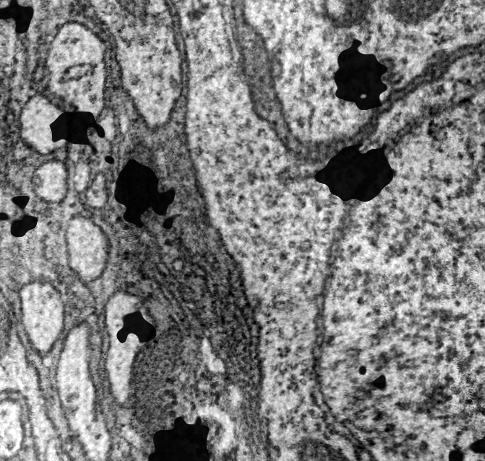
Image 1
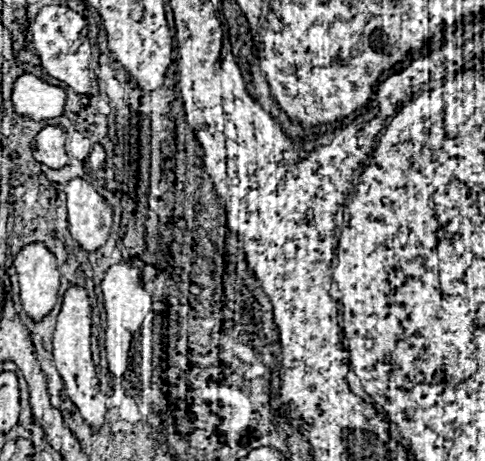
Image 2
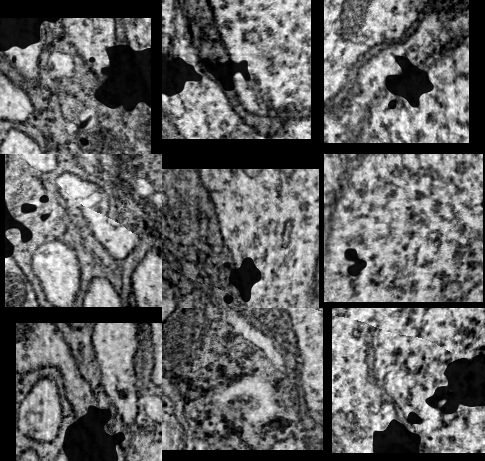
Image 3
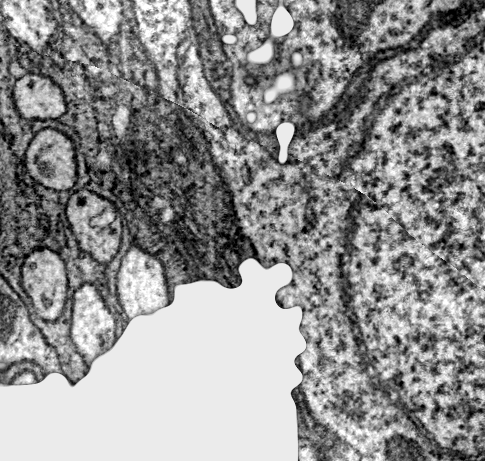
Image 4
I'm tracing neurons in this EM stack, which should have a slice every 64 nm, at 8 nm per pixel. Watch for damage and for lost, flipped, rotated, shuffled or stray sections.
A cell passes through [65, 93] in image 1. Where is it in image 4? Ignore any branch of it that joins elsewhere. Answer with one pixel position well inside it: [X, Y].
[28, 18]

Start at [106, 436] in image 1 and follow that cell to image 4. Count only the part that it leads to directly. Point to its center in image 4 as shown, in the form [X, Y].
[93, 328]

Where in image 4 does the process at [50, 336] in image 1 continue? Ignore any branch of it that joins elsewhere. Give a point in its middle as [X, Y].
[43, 272]

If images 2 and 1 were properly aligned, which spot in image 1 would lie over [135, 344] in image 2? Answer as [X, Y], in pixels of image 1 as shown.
[139, 363]

